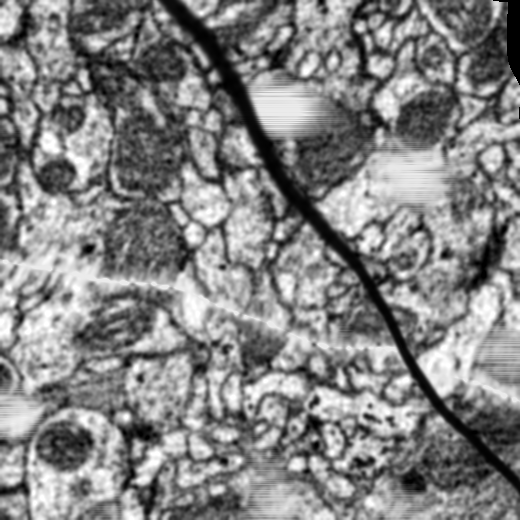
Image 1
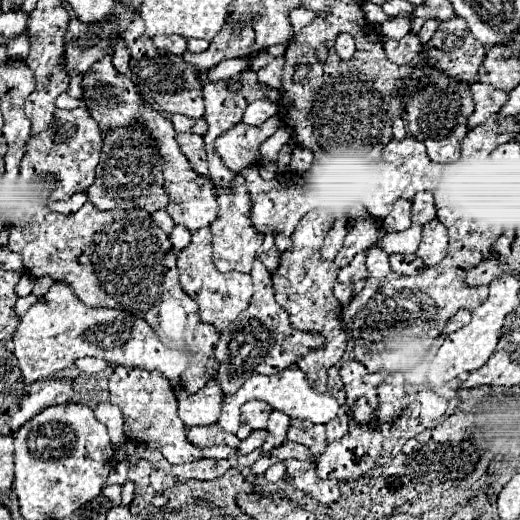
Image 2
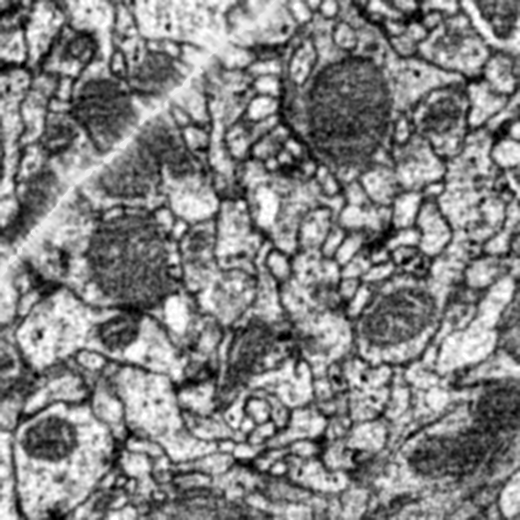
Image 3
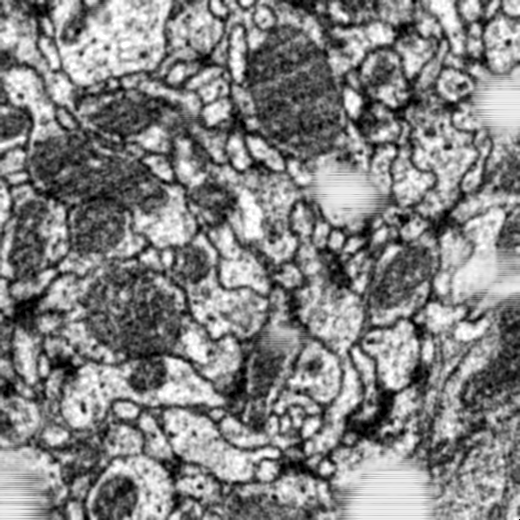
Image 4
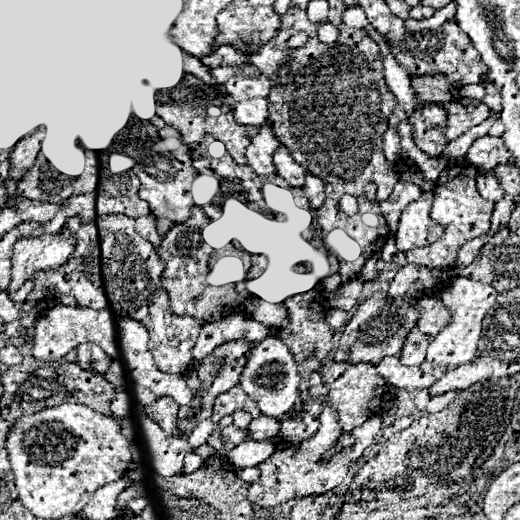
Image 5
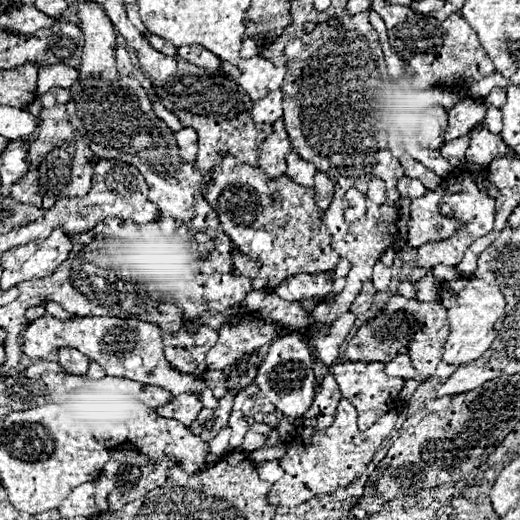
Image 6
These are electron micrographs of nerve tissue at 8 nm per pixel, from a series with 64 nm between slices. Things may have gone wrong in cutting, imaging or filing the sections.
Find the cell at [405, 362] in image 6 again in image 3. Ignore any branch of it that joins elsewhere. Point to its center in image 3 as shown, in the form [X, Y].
[416, 375]

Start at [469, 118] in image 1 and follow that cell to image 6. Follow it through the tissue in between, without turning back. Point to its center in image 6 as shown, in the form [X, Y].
[463, 118]

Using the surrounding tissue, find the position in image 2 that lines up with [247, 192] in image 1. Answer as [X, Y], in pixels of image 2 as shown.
[237, 196]

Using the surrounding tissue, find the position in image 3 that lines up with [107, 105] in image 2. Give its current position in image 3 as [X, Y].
[104, 109]

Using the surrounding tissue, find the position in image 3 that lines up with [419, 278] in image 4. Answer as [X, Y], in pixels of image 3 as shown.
[412, 327]

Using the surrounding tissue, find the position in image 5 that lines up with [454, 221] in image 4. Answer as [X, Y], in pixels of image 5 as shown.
[448, 286]

